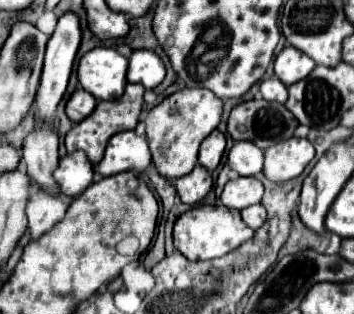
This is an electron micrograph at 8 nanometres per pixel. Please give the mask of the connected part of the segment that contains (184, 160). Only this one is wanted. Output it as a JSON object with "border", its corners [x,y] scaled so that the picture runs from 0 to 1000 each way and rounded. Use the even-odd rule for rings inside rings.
{"border":[[[525,280],[514,293],[475,306],[475,318],[463,312],[446,338],[412,357],[407,395],[412,439],[429,478],[429,516],[441,529],[441,548],[480,586],[492,586],[508,561],[537,554],[554,529],[559,465],[621,395],[627,331],[633,318],[616,318],[582,280]]]}

